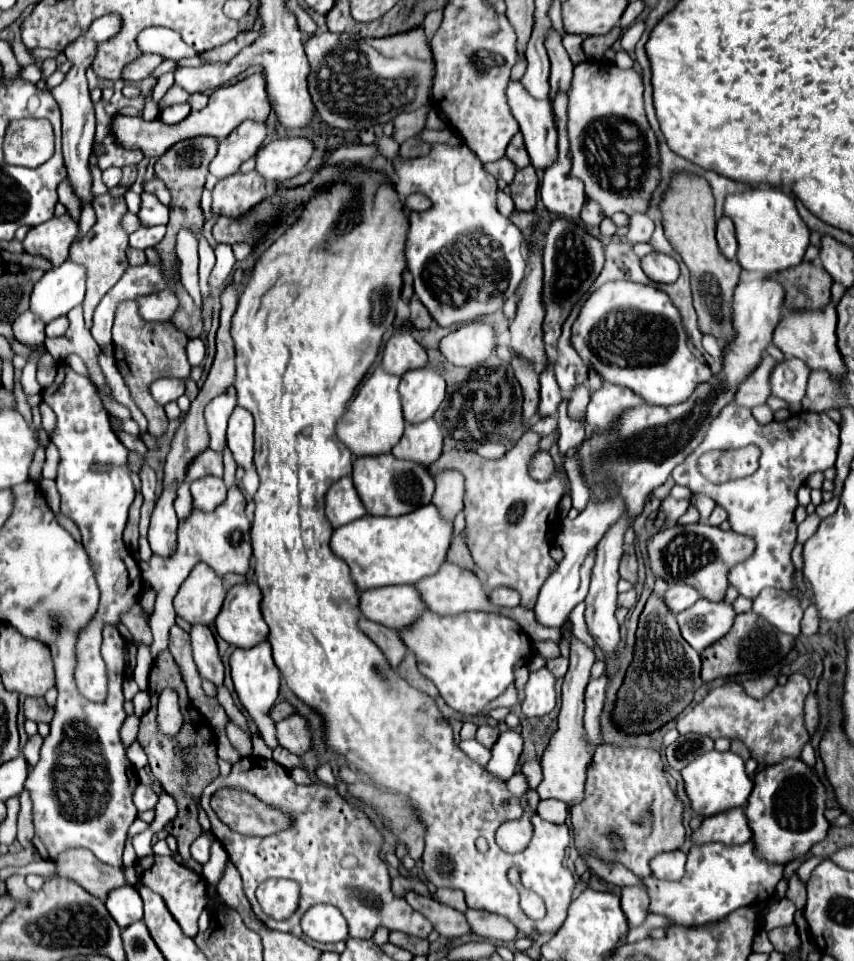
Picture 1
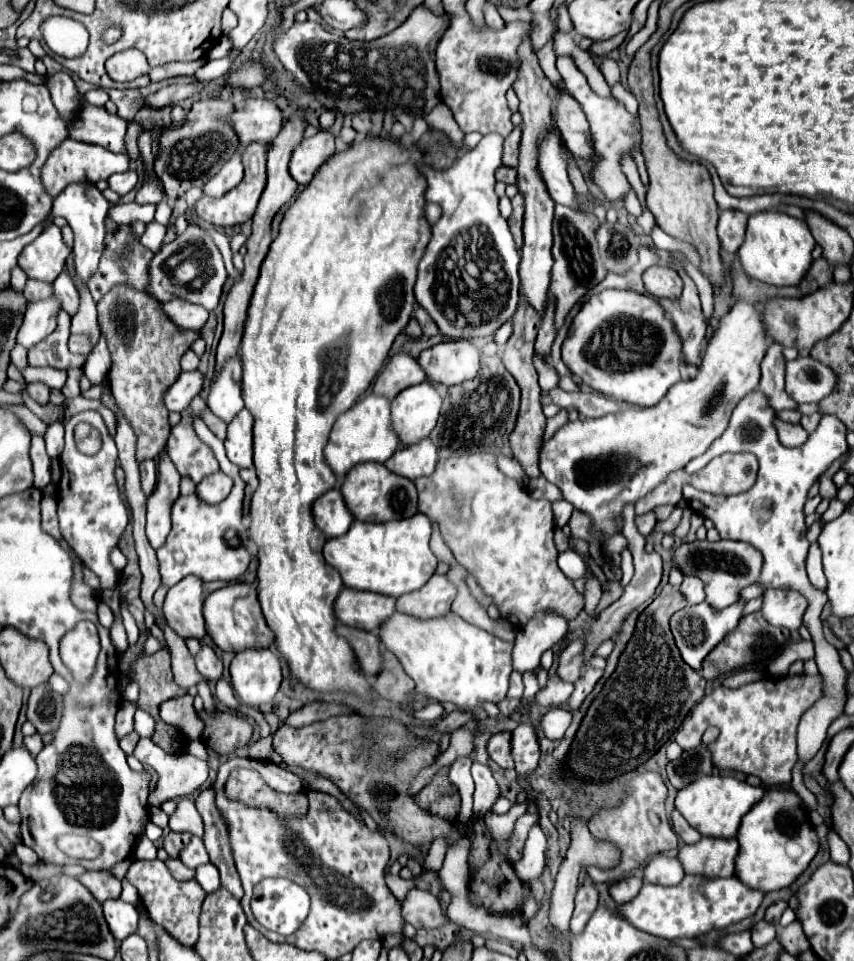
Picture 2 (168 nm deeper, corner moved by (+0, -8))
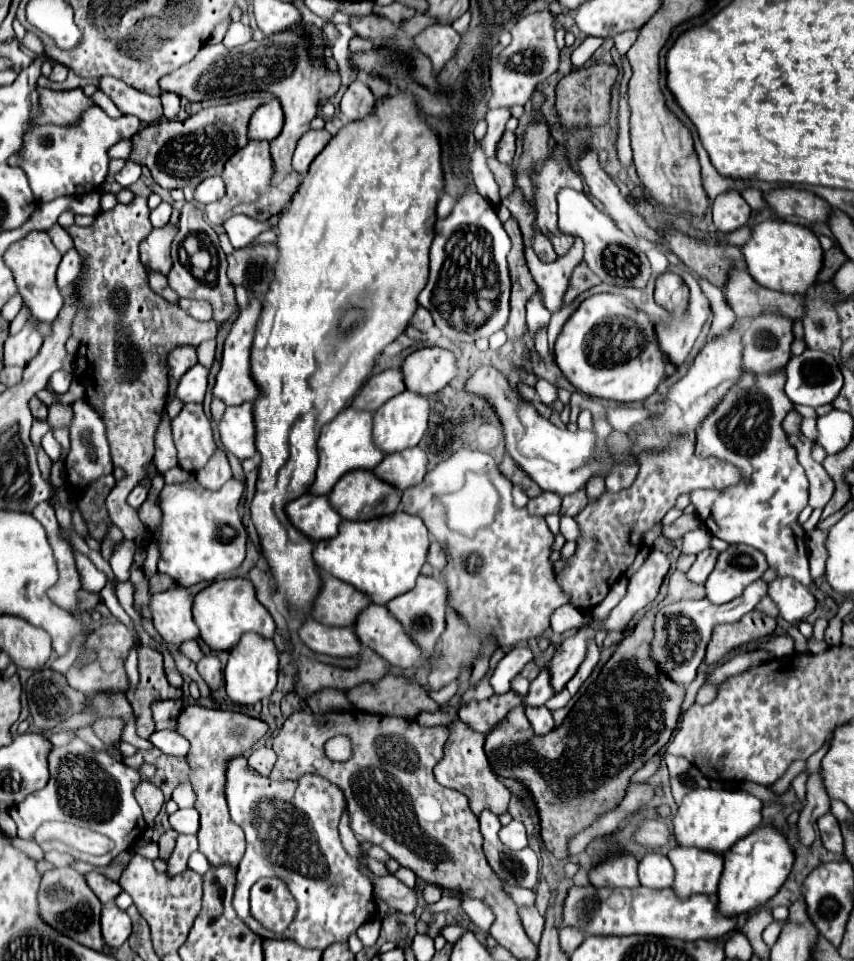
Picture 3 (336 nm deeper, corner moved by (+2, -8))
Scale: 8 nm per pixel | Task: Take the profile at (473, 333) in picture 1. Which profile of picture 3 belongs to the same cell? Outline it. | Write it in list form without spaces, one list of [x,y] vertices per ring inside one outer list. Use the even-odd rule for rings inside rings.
[[[421,348],[401,364],[407,390],[429,396],[445,388],[457,376],[457,356],[447,348]]]

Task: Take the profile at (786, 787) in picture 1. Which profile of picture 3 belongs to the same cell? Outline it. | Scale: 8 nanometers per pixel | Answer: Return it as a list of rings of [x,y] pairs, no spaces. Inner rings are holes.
[[[773,824],[757,826],[735,846],[731,846],[723,856],[725,856],[725,868],[717,896],[721,898],[721,912],[737,912],[737,914],[759,908],[767,900],[771,900],[789,878],[795,864],[793,848],[789,846],[783,832]]]

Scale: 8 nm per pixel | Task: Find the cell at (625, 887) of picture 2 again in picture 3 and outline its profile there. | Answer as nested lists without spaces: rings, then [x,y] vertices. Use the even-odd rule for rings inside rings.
[[[633,856],[609,858],[607,862],[589,872],[589,880],[597,888],[617,888],[617,886],[635,888],[639,886],[637,860]]]

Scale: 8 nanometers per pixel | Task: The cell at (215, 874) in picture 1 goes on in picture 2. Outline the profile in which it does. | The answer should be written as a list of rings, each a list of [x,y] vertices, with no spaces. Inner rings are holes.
[[[181,798],[177,810],[169,816],[169,828],[173,832],[189,832],[193,836],[203,836],[203,820],[189,798]]]

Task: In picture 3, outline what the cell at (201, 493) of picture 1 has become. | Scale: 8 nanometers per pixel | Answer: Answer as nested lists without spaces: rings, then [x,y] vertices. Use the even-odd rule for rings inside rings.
[[[217,450],[213,454],[213,458],[205,464],[205,468],[201,468],[201,472],[197,472],[197,482],[201,486],[205,486],[207,490],[219,490],[227,480],[231,480],[231,466],[225,458],[225,454],[221,450]]]

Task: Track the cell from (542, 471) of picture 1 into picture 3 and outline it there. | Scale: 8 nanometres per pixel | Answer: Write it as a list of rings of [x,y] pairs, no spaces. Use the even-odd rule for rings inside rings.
[[[543,492],[535,498],[531,498],[527,504],[527,510],[537,516],[555,514],[555,512],[559,512],[559,508],[561,508],[561,498],[555,492]]]

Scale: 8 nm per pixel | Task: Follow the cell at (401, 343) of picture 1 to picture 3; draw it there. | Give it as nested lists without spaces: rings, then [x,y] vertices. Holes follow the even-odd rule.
[[[399,368],[383,370],[375,376],[371,376],[359,394],[353,400],[353,408],[369,408],[375,412],[381,408],[389,398],[405,392],[405,382],[403,382],[403,372]]]

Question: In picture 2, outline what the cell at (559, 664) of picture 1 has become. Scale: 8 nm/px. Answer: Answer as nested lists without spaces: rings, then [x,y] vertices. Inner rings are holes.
[[[555,674],[547,680],[545,690],[537,694],[537,702],[543,706],[563,706],[571,696],[571,692],[573,692],[573,684],[559,680]]]

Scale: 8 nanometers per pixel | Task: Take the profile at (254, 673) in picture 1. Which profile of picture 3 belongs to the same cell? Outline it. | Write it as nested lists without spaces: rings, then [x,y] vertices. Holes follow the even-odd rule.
[[[245,634],[241,636],[239,644],[231,650],[229,662],[225,666],[225,688],[227,696],[237,702],[251,706],[265,696],[269,696],[277,686],[277,670],[279,670],[279,652],[273,640],[261,640],[259,636]]]

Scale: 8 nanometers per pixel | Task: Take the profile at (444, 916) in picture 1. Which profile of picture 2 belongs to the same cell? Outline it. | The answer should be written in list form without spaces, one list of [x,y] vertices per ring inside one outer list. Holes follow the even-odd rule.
[[[419,888],[409,890],[405,900],[401,902],[403,918],[415,928],[441,928],[445,924],[445,914],[439,906],[439,900]]]

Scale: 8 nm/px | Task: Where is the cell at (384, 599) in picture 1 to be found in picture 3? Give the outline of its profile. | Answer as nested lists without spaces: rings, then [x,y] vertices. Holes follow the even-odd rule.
[[[321,572],[323,588],[313,606],[313,620],[325,626],[353,626],[357,616],[371,604],[369,596],[347,582]]]

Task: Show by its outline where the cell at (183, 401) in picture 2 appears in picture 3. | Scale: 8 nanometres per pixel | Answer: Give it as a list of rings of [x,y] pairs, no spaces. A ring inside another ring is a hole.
[[[201,364],[189,368],[175,388],[175,398],[181,402],[203,402],[207,390],[207,374],[209,370]]]

